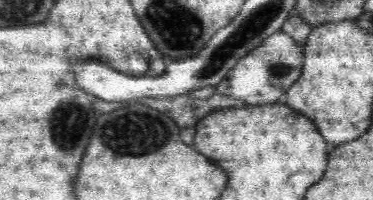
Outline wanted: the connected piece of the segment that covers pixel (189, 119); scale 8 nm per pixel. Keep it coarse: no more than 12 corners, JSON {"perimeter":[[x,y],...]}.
{"perimeter":[[213,94],[150,99],[178,127],[194,127],[216,107],[242,107],[244,101]]}

